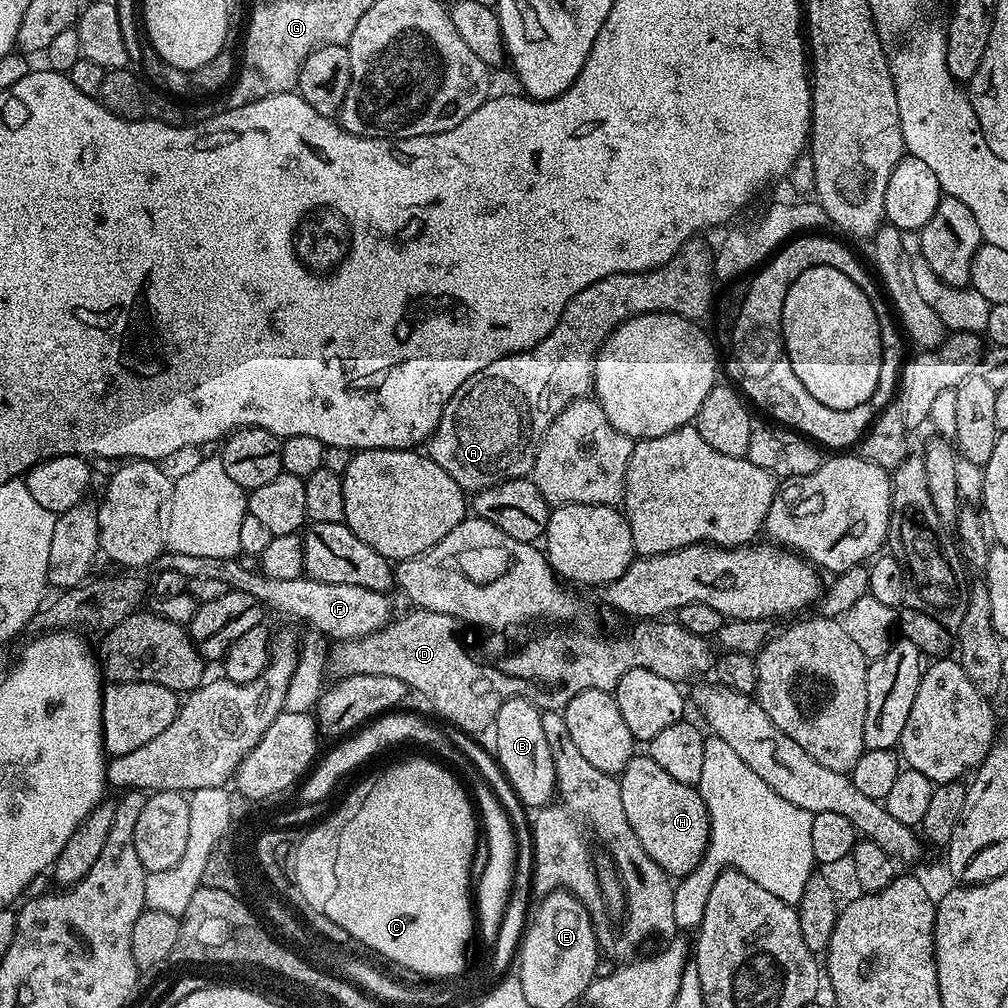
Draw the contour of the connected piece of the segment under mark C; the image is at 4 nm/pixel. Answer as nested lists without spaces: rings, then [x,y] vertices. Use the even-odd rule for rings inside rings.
[[[404,760],[401,764],[396,764],[389,770],[388,776],[380,776],[376,781],[371,781],[372,796],[362,796],[360,805],[358,806],[358,815],[356,820],[352,820],[352,824],[348,824],[348,828],[344,828],[344,840],[340,840],[340,864],[336,864],[336,880],[340,880],[340,884],[336,884],[336,896],[332,896],[332,904],[328,904],[328,917],[330,922],[334,922],[338,926],[342,926],[342,930],[346,930],[346,934],[353,941],[357,940],[358,945],[369,948],[371,952],[376,952],[379,956],[384,956],[388,960],[398,962],[402,966],[406,966],[410,970],[414,970],[419,976],[431,977],[434,972],[456,972],[456,969],[466,962],[464,951],[468,948],[468,939],[474,936],[474,900],[470,895],[470,889],[474,884],[474,868],[472,872],[472,855],[476,852],[476,840],[478,844],[478,812],[474,807],[473,797],[466,789],[460,787],[458,781],[447,772],[440,764],[435,764],[432,760]]]

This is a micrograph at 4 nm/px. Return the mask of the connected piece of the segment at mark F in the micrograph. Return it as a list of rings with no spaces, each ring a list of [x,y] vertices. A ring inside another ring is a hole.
[[[175,551],[170,558],[170,567],[178,570],[178,574],[186,574],[188,578],[209,577],[226,582],[231,591],[250,594],[269,609],[285,612],[288,616],[296,615],[298,619],[313,624],[322,635],[329,636],[332,642],[357,640],[374,634],[394,616],[392,604],[385,593],[363,586],[330,585],[329,582],[311,580],[306,575],[290,578],[286,582],[267,580],[259,570],[251,572],[242,569],[236,558],[198,558],[198,554],[178,554]]]

